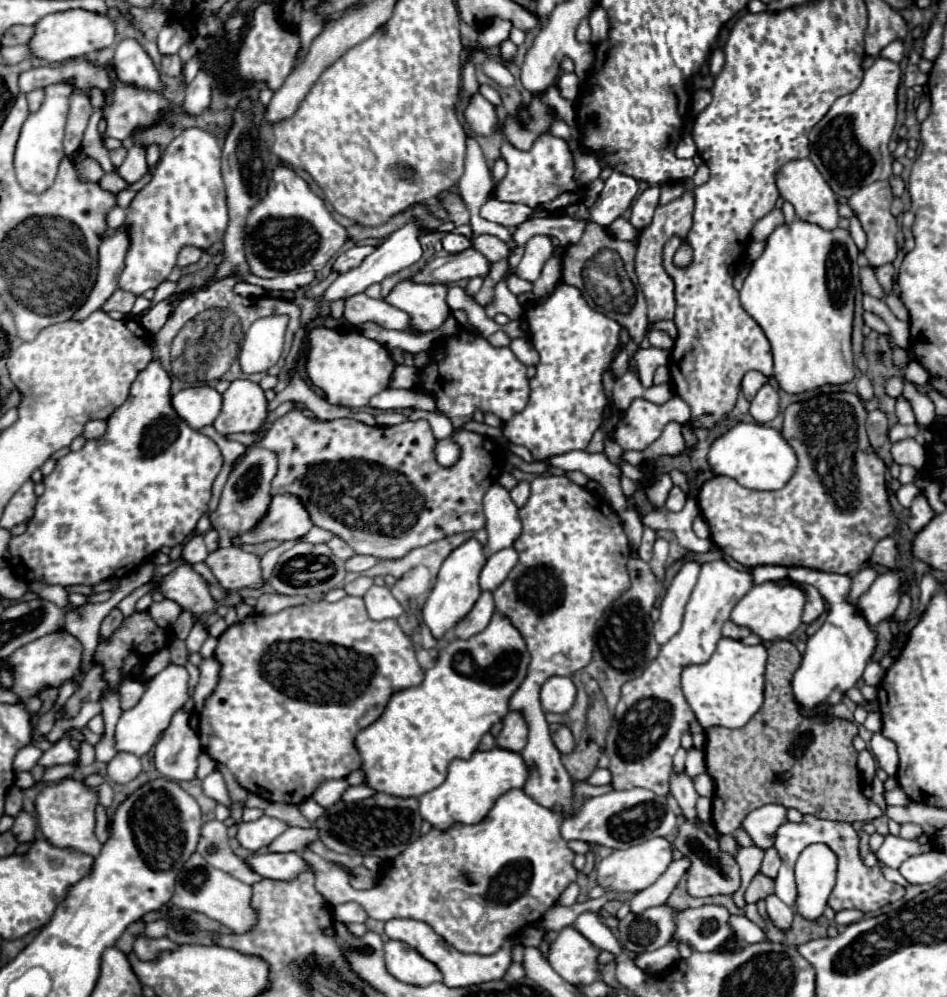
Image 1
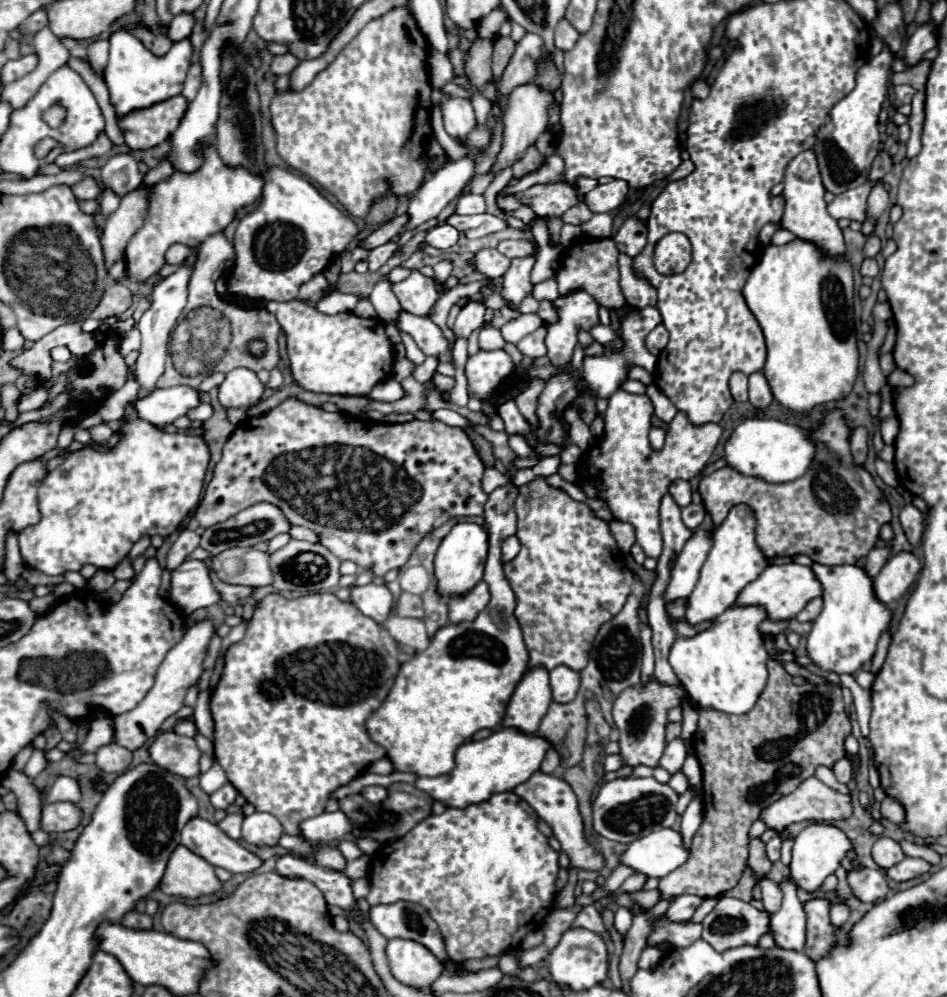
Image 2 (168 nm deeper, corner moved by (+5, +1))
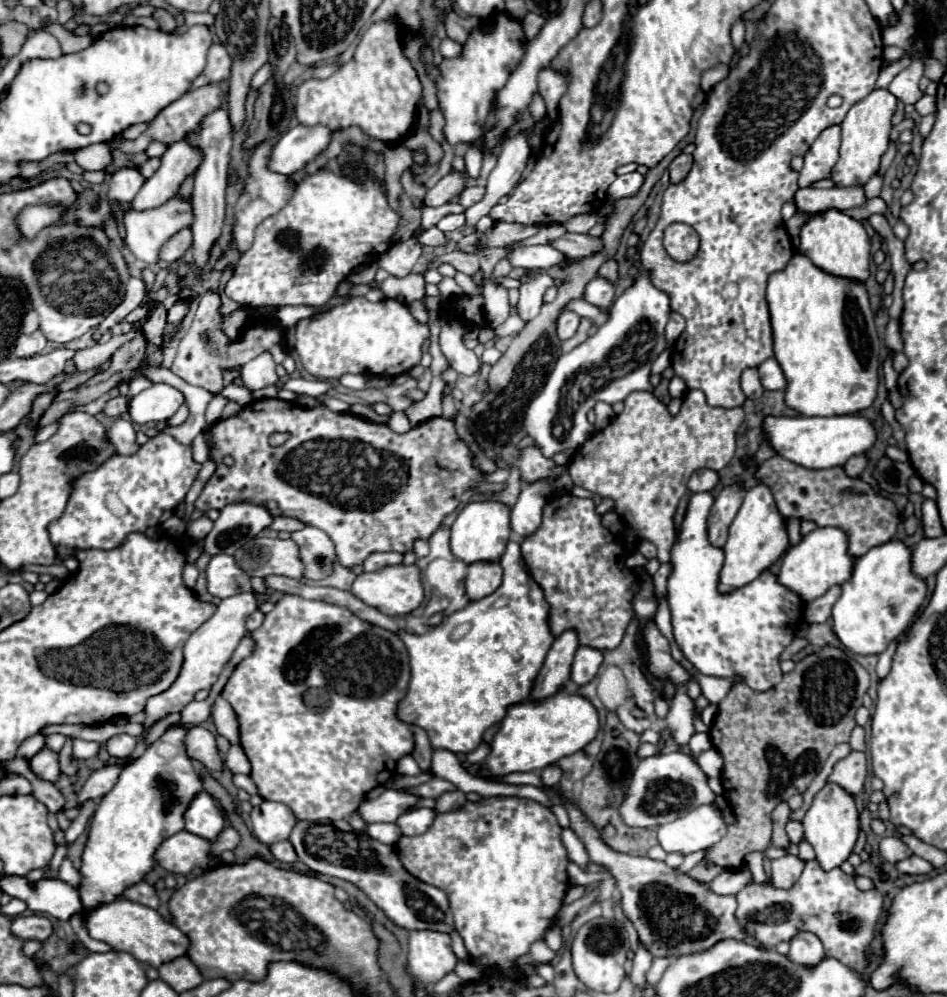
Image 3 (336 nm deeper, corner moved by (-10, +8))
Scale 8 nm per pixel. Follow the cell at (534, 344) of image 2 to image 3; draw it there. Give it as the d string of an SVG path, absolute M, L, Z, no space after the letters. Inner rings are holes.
M563 311L561 317L559 317L559 321L557 321L557 337L561 341L571 339L575 335L579 323L581 323L581 317L575 311Z

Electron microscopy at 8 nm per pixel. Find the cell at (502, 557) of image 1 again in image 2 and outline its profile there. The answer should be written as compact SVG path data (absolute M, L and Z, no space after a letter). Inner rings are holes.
M516 536L506 538L504 544L502 544L502 562L512 560L518 552L520 552L520 542L518 542L518 538L516 538Z

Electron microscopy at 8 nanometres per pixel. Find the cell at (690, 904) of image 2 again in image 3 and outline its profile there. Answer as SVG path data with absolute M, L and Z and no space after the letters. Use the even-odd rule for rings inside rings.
M743 865L743 869L731 869L731 871L723 871L721 875L717 875L711 881L711 891L719 893L719 895L735 895L739 893L739 889L747 887L749 883L753 883L753 875L751 871Z

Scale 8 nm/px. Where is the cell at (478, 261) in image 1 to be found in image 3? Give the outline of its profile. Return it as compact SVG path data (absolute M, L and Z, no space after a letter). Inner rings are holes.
M531 245L519 247L509 255L509 261L515 267L529 267L529 269L549 269L553 265L561 265L567 257L557 251L553 245Z

